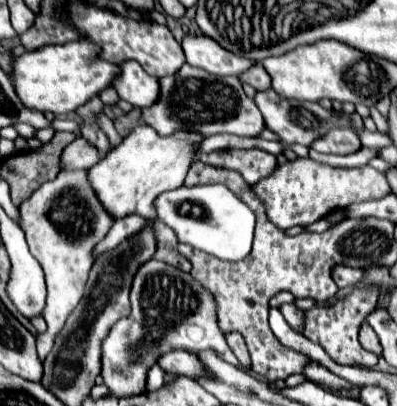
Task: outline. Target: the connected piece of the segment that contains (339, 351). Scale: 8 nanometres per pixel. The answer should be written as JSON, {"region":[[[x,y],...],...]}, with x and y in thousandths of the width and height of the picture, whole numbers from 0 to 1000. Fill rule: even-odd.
{"region":[[[889,712],[869,736],[854,736],[829,756],[788,756],[768,766],[763,825],[783,840],[798,840],[824,874],[854,899],[904,899],[904,904],[945,904],[955,879],[904,845],[904,810],[924,791],[924,776],[945,761],[955,722],[945,712]]]}

